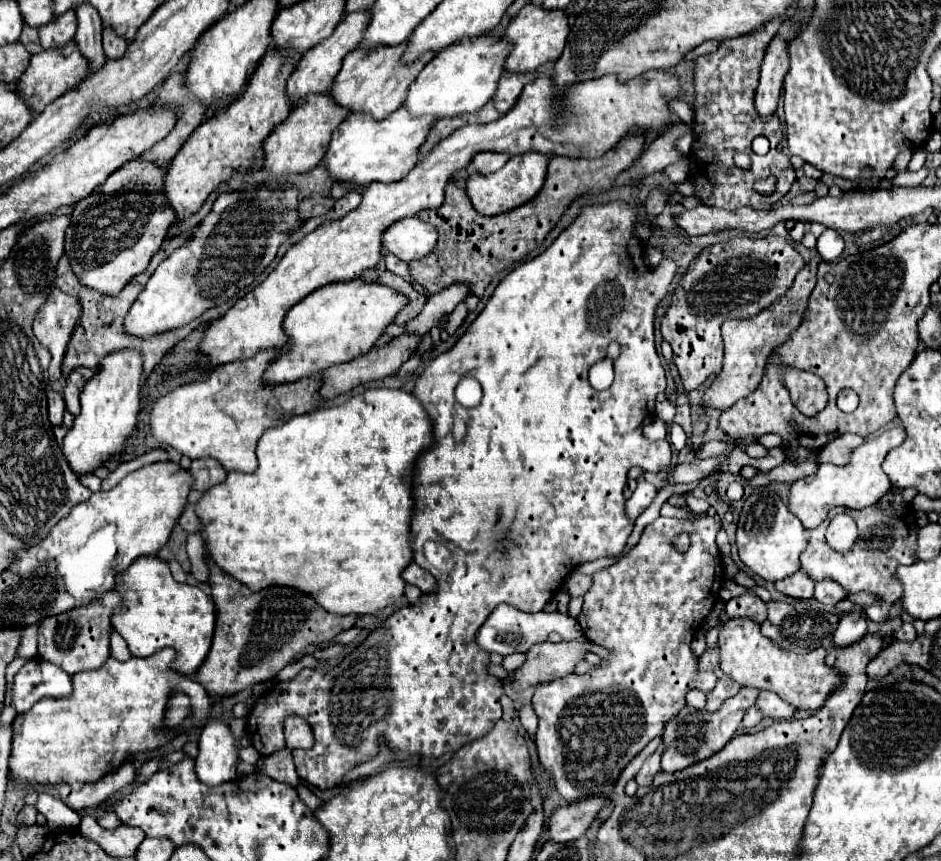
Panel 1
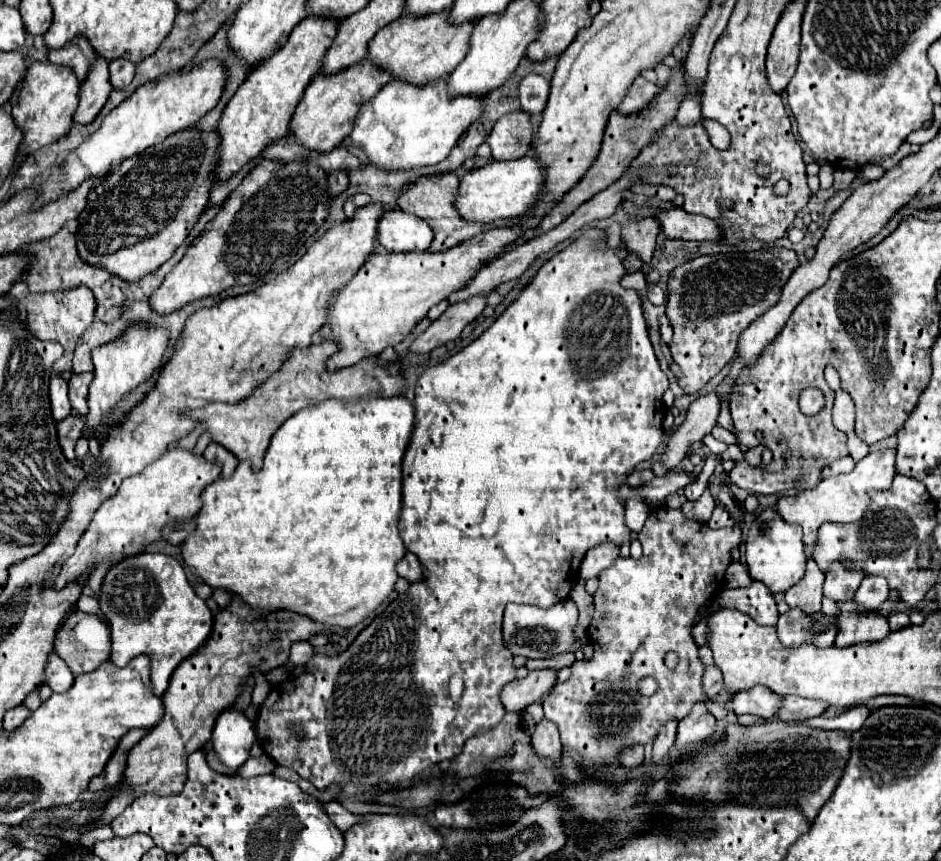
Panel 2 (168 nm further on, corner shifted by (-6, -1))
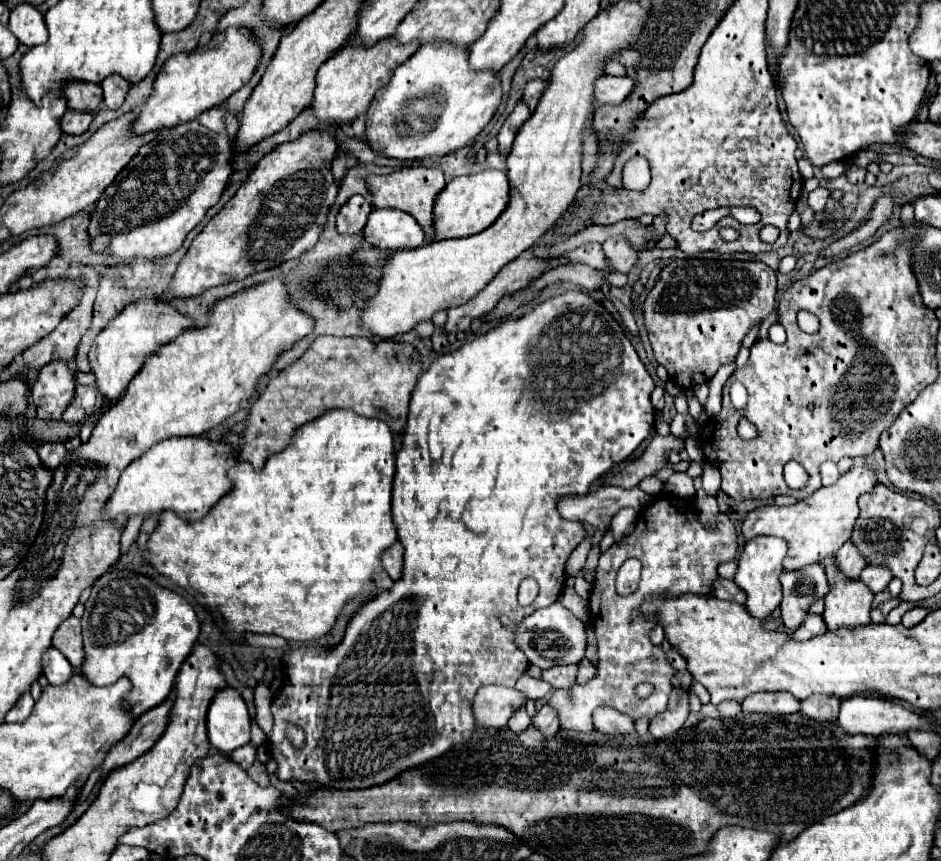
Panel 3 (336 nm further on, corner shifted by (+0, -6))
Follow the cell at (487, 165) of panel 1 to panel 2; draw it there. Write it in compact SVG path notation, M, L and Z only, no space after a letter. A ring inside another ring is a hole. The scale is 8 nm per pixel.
M513 110L501 116L489 136L489 146L495 160L517 160L523 158L533 140L531 116L525 110Z

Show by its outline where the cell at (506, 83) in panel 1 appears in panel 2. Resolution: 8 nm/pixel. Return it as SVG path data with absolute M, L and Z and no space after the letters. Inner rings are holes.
M529 74L519 84L521 108L529 114L541 114L549 96L549 80L539 74Z

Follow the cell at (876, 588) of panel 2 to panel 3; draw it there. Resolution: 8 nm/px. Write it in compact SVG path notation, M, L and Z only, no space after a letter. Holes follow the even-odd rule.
M867 565L861 573L861 581L877 595L881 591L885 591L885 587L889 585L889 581L893 579L891 571L887 571L887 567L875 567L875 565Z

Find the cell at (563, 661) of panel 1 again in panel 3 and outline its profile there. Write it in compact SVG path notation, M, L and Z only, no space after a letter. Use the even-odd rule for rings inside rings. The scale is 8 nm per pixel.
M501 685L481 687L473 699L473 713L477 717L477 729L505 727L511 715L517 709L525 707L525 703L527 703L527 697L517 689L509 689Z

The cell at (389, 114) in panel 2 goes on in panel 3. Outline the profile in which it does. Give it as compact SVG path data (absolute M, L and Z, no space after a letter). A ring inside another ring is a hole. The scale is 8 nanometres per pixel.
M445 43L423 45L413 53L403 65L399 65L391 77L391 81L377 91L369 111L367 111L367 127L365 141L371 151L391 157L391 159L425 159L425 157L443 157L453 153L473 141L485 125L491 121L493 113L501 103L501 83L499 75L493 71L471 71L467 65L467 49L451 47Z

